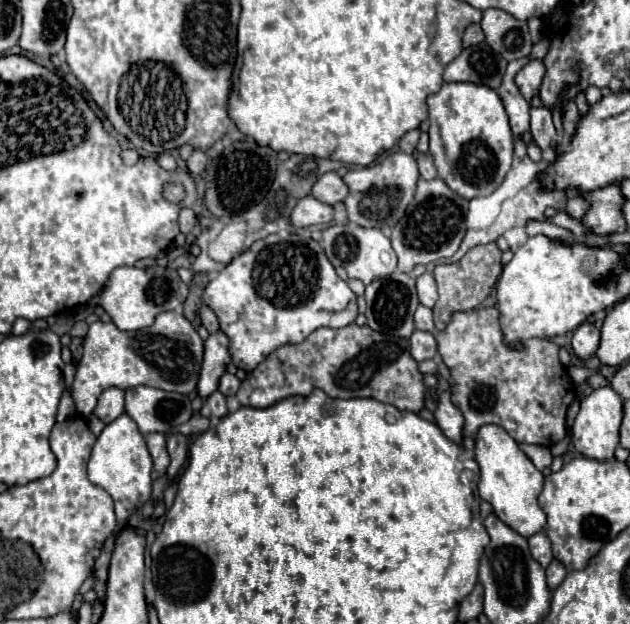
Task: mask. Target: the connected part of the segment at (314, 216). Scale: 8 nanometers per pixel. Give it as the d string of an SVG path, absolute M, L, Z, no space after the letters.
M312 196L302 198L294 206L294 212L290 212L290 224L296 228L314 226L314 224L328 224L332 218L334 218L334 208L318 202Z

